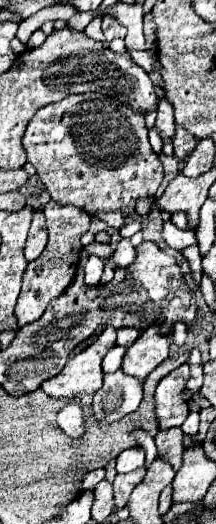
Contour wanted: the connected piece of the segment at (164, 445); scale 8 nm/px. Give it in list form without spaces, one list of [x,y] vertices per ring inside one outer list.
[[[167,428],[167,430],[159,430],[155,436],[157,442],[157,450],[159,454],[173,466],[173,470],[181,468],[181,456],[183,456],[183,430],[181,428]]]

